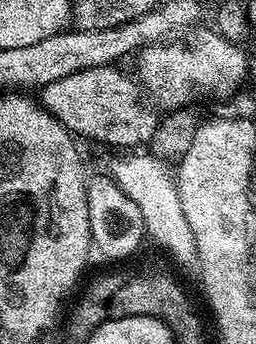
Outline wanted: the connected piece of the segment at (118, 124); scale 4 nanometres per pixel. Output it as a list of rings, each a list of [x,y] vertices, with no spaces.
[[[115,65],[89,67],[89,71],[77,71],[57,79],[57,83],[42,86],[41,104],[73,135],[108,141],[120,145],[120,150],[131,151],[153,139],[161,120],[160,114],[155,114],[156,106],[143,102],[145,93],[140,82],[132,74],[131,77]]]

